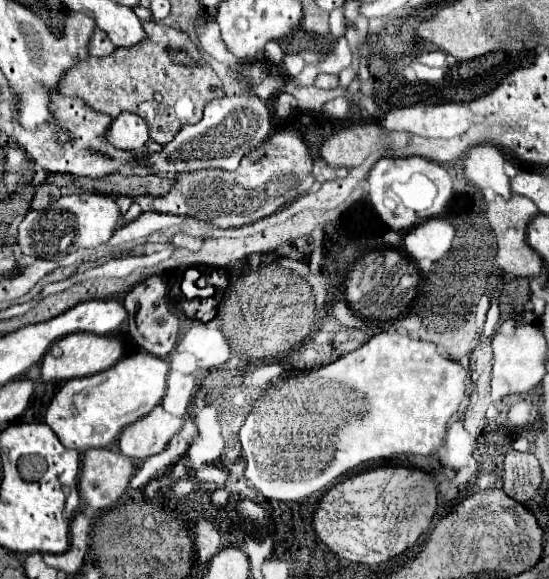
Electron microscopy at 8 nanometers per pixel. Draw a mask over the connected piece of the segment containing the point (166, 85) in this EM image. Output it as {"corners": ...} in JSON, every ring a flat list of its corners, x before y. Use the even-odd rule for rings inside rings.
{"corners":[[145,22,145,40,131,48,117,48,111,56,89,58,79,64,65,80,61,80,59,92,63,96,81,98,95,112,117,116,119,112,133,112,141,116,149,126,149,136,157,144,167,144,185,124,199,122,203,108,213,98,225,96,219,76,203,60,199,48,185,32,169,28,161,22],[169,50,183,50,185,54,197,54,193,64,177,64]]}

